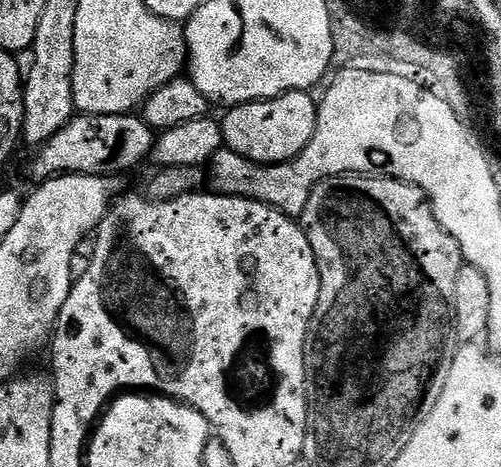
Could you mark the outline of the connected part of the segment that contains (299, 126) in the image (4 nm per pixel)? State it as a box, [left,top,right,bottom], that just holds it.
[220,91,319,163]

